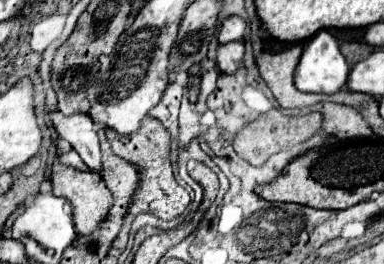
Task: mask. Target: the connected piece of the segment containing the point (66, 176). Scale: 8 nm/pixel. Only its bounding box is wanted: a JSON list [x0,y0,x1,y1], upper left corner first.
[49,159,113,235]

